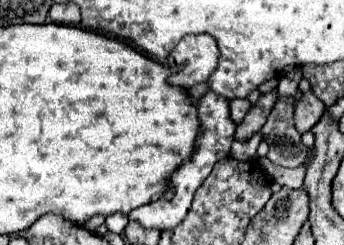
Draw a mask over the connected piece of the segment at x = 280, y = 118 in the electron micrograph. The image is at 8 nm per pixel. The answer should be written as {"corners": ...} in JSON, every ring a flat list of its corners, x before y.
{"corners":[[294,96,278,98,266,124,260,128,260,132,264,132,266,144,270,146,268,160,286,168,300,166,308,154,308,148,304,148,304,144,300,142,300,134,294,128,292,112]]}

